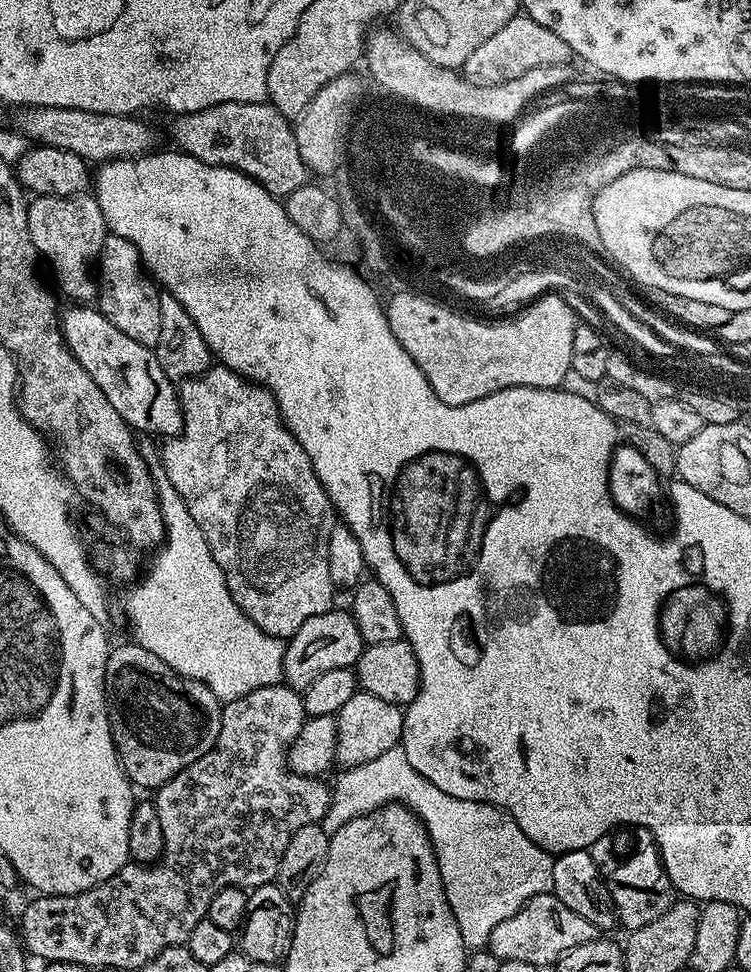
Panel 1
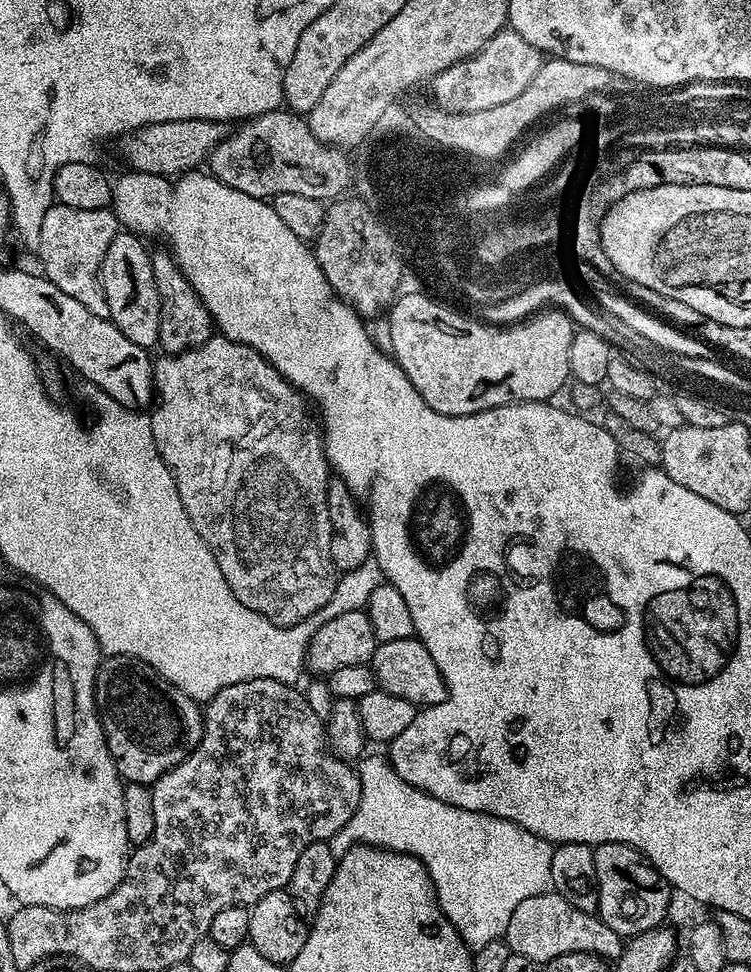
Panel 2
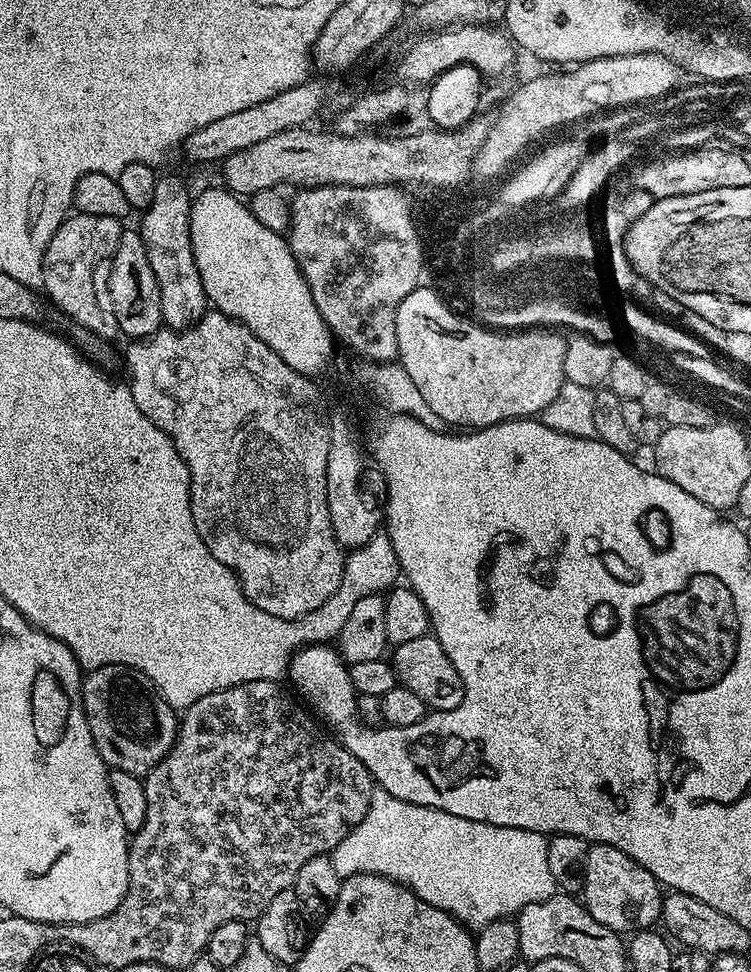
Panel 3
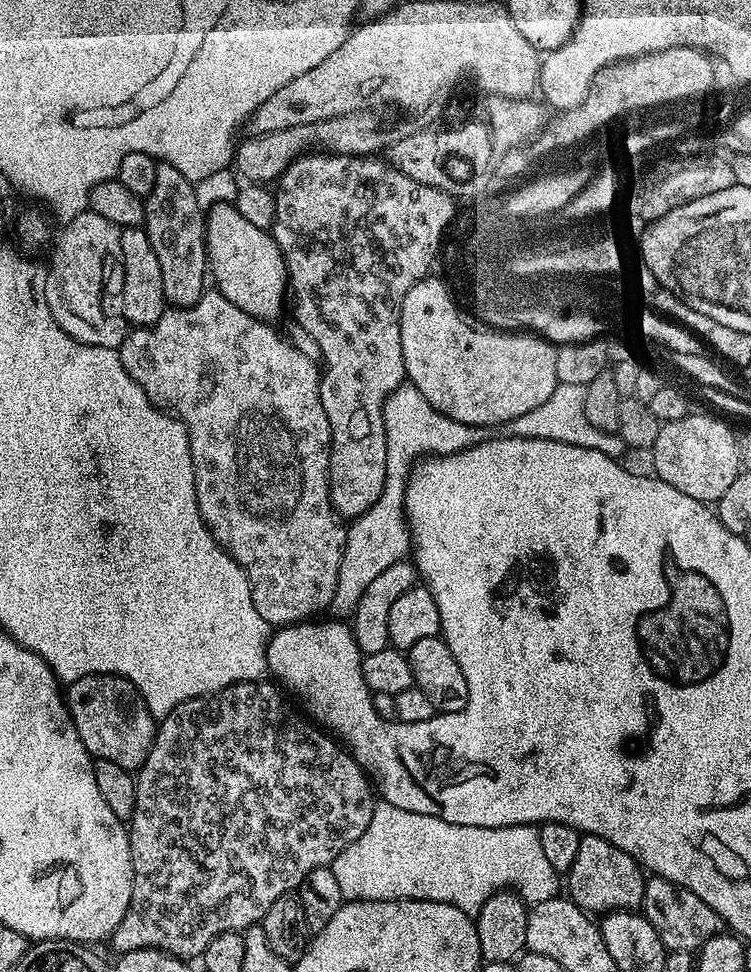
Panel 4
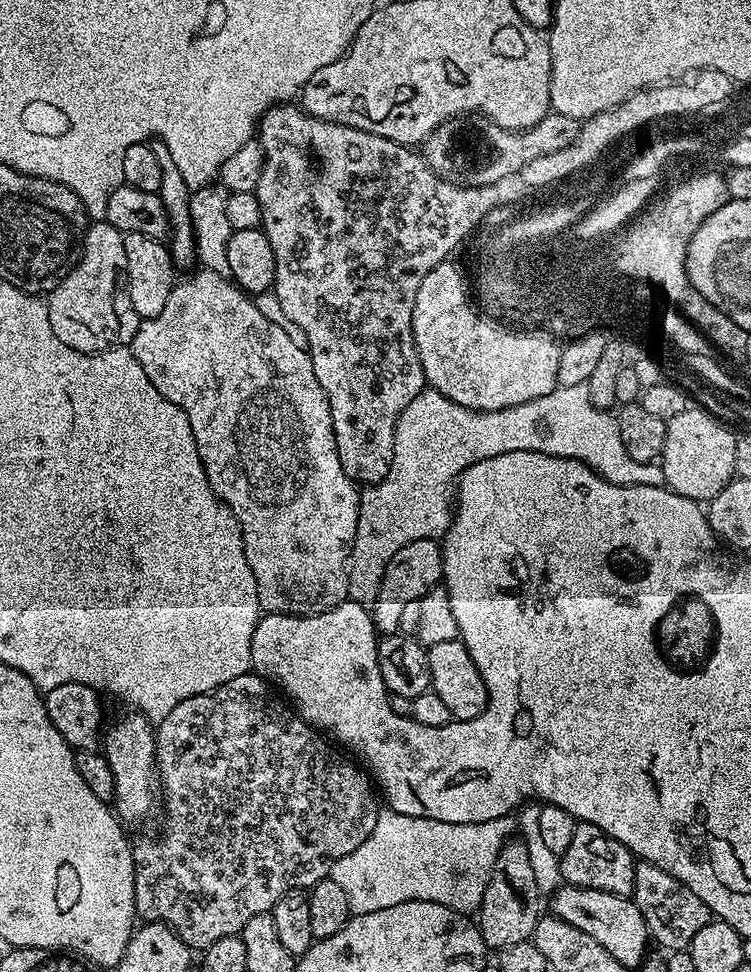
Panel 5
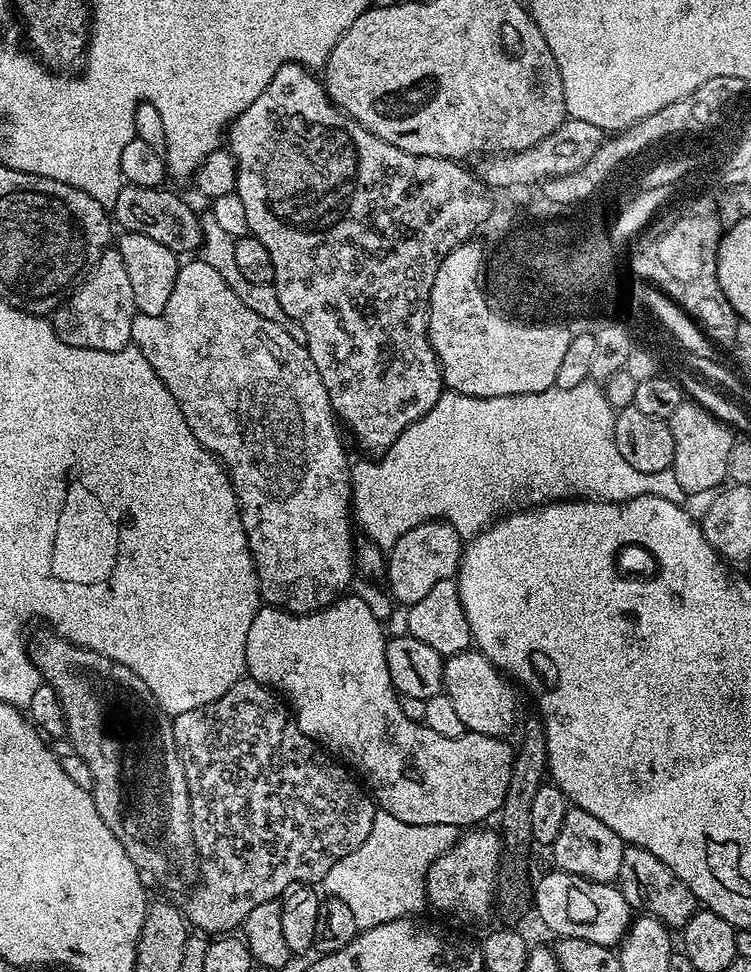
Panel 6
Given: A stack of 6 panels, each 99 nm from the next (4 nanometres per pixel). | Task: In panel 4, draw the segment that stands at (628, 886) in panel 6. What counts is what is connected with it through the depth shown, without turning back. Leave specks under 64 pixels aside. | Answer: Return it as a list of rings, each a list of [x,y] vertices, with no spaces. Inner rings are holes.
[[[649,875],[644,882],[643,900],[640,903],[642,915],[658,930],[658,938],[662,938],[668,952],[695,953],[707,940],[721,935],[722,921],[720,915],[698,894],[690,894],[690,890],[679,888],[674,882],[663,880],[660,876]]]

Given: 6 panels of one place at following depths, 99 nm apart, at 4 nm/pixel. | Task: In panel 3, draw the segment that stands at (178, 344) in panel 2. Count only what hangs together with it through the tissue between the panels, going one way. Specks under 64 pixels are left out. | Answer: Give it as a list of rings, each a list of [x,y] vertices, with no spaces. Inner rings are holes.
[[[157,175],[154,186],[154,198],[150,198],[147,208],[143,209],[138,225],[142,242],[146,246],[146,258],[150,258],[150,270],[154,270],[154,278],[158,282],[162,324],[165,329],[174,332],[185,332],[209,311],[208,295],[202,286],[202,274],[198,274],[198,262],[194,260],[194,250],[190,242],[190,210],[192,209],[193,193],[176,176]]]

